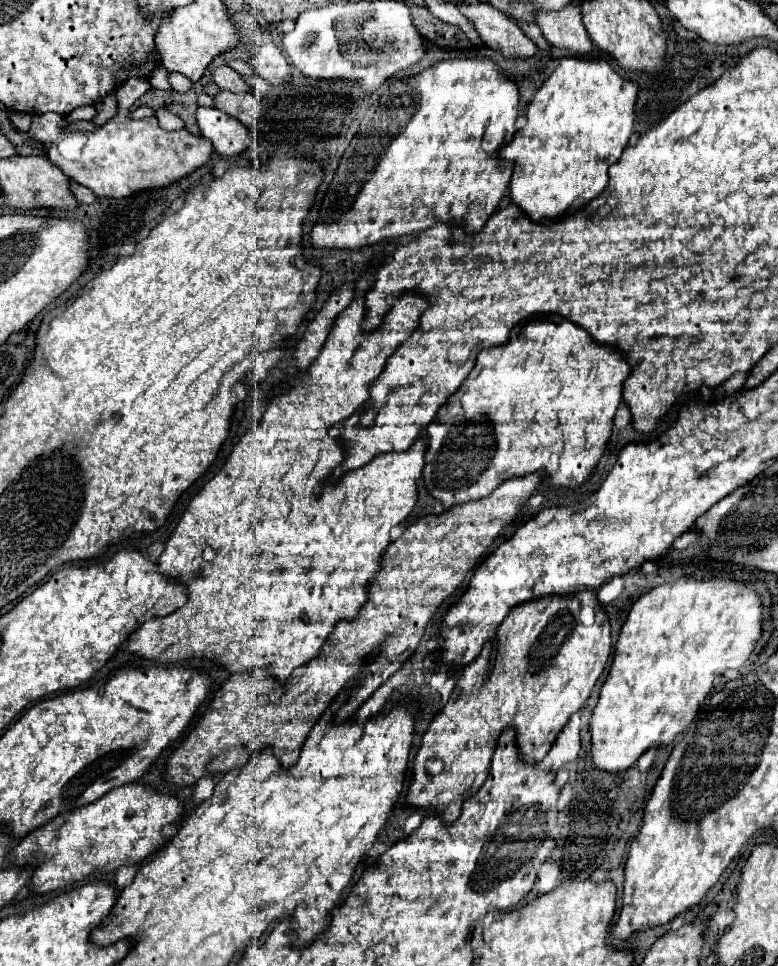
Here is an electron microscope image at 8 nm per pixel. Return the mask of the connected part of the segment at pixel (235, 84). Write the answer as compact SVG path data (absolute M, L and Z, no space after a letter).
M219 66L219 68L215 68L215 72L213 72L213 82L219 86L219 88L223 88L223 90L231 90L231 92L249 92L249 86L241 80L241 76L235 72L235 70L231 70L229 66Z

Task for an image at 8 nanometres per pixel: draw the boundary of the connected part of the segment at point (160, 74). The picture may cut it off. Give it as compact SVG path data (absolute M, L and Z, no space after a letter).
M161 64L151 72L149 82L151 82L153 88L159 88L159 90L171 90L171 86L169 86L169 82L167 82L167 70L165 70Z

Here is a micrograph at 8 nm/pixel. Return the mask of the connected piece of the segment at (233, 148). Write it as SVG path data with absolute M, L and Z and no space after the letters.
M197 106L195 110L199 132L205 140L209 140L217 154L235 156L251 146L251 136L245 124L227 116L217 108Z

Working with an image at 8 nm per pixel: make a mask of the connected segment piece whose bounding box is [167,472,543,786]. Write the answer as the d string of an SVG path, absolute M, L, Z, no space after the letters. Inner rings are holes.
M533 472L523 478L509 478L485 498L457 504L441 514L423 516L411 526L407 526L405 532L385 550L381 572L377 574L377 580L373 580L373 588L369 588L369 600L361 606L357 618L351 622L347 620L337 622L327 642L323 644L321 654L313 658L307 666L297 670L285 684L277 682L273 676L267 676L265 668L259 668L255 672L233 674L225 682L225 686L217 690L215 698L205 710L205 716L201 716L197 726L189 732L189 736L181 742L181 746L171 754L167 762L167 778L177 786L187 786L187 784L195 784L205 774L221 776L229 772L235 764L245 764L249 756L253 752L259 752L263 746L271 746L275 756L281 760L281 764L291 766L297 760L307 734L311 732L315 722L327 712L331 700L335 700L337 694L341 694L345 688L349 688L351 692L349 702L345 702L345 706L335 714L337 722L345 722L415 652L431 616L439 610L443 600L447 600L453 594L453 590L465 580L465 574L473 570L473 566L485 556L485 552L489 550L493 540L499 536L499 532L519 516L521 508L527 504L531 494L539 488L541 480L543 480L541 472ZM373 650L379 650L379 654L375 656L373 664L365 668L363 666L365 656L371 654Z

